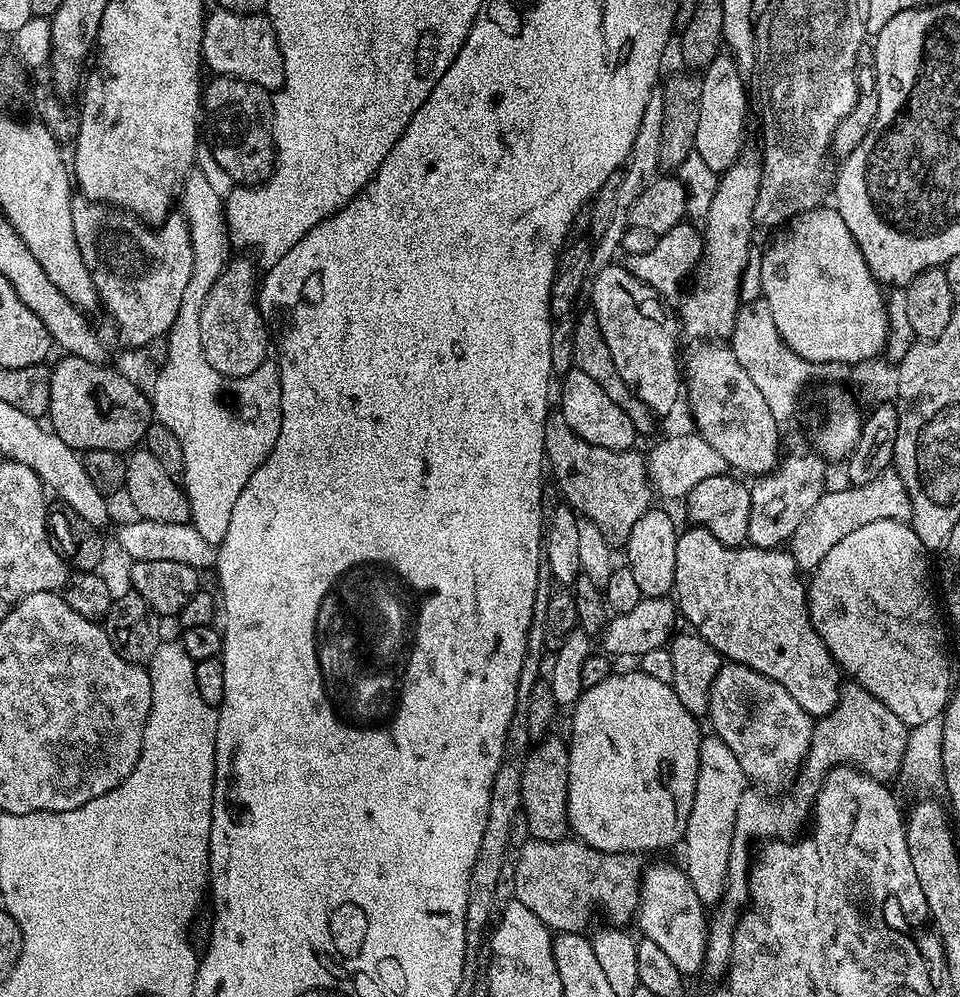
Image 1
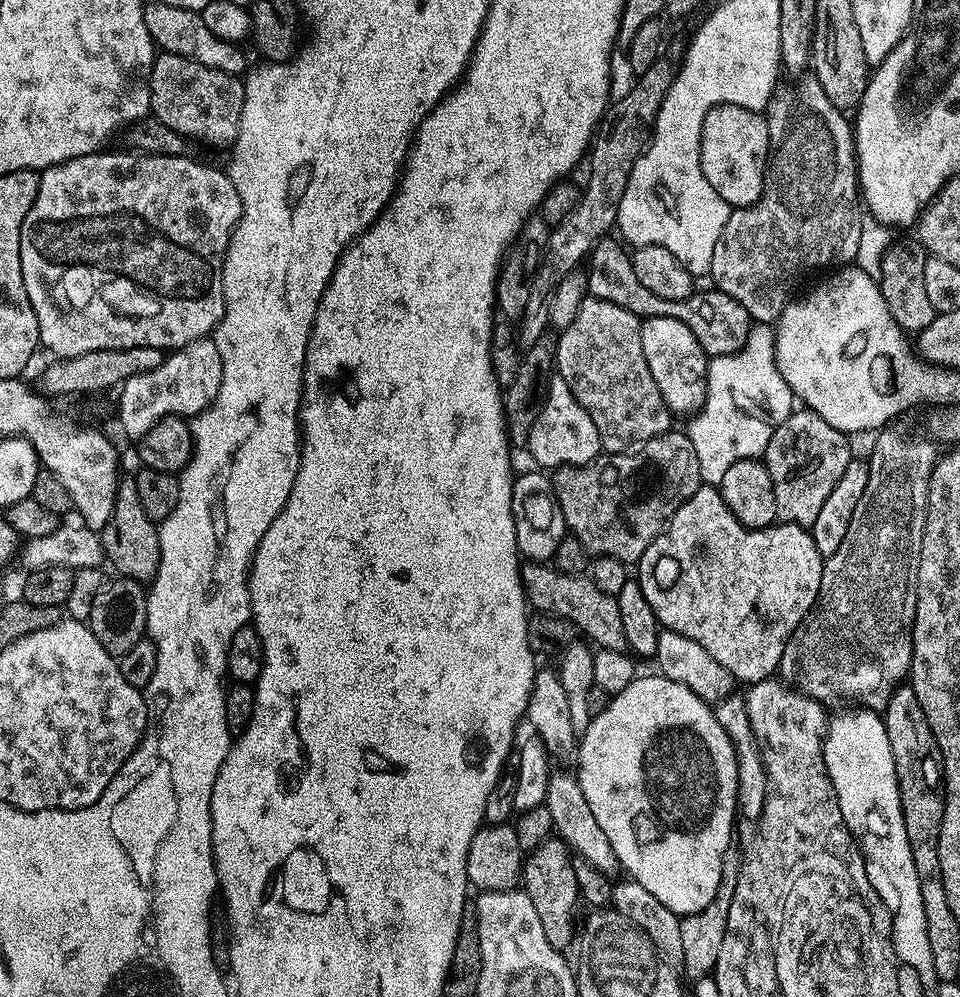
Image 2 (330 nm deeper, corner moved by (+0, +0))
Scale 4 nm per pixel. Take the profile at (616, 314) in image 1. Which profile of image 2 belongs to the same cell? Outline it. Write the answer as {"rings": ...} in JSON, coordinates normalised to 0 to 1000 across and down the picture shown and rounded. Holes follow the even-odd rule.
{"rings":[[[613,297],[602,307],[598,323],[585,330],[582,334],[583,342],[577,345],[578,372],[588,380],[594,395],[598,395],[610,415],[615,415],[619,427],[623,427],[626,450],[633,455],[666,447],[672,441],[688,437],[701,428],[701,414],[697,413],[669,355],[667,323],[668,318],[656,315],[656,311],[648,311],[648,307],[640,307],[640,303]]]}

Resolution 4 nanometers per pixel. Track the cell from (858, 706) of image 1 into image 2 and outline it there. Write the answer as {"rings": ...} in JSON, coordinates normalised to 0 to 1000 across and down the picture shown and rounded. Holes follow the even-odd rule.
{"rings":[[[925,427],[911,438],[913,446],[908,449],[908,457],[903,458],[904,482],[902,495],[898,495],[898,504],[894,504],[894,512],[890,512],[890,520],[885,520],[885,528],[881,532],[881,540],[877,540],[877,548],[869,552],[867,558],[858,563],[856,584],[852,592],[850,606],[841,620],[827,632],[825,639],[819,644],[819,652],[813,661],[811,677],[824,686],[831,694],[836,694],[845,702],[853,702],[859,708],[895,708],[909,712],[920,712],[927,704],[929,694],[939,689],[947,681],[950,672],[950,625],[954,619],[954,569],[958,563],[960,536],[965,528],[965,512],[967,511],[967,480],[977,460],[976,446],[970,440],[954,441],[950,433],[941,433],[933,427]]]}

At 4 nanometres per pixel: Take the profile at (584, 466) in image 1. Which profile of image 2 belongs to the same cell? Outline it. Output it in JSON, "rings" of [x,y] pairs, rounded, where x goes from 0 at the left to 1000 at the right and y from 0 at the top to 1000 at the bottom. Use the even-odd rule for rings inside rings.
{"rings":[[[697,431],[691,433],[688,437],[682,437],[676,441],[672,441],[670,445],[659,448],[657,451],[649,453],[639,453],[636,455],[626,455],[613,465],[592,465],[589,469],[580,469],[574,474],[575,490],[579,496],[581,508],[585,512],[585,520],[588,521],[588,529],[598,540],[602,540],[602,544],[606,544],[606,548],[618,559],[634,558],[635,560],[644,560],[651,564],[666,563],[669,555],[674,552],[680,544],[686,540],[700,517],[710,509],[731,487],[729,480],[729,472],[727,471],[727,455],[723,455],[723,443],[719,443],[719,439],[711,432]]]}

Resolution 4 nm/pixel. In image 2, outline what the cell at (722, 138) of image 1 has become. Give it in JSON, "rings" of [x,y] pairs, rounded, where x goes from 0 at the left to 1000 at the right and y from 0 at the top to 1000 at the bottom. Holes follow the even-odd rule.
{"rings":[[[750,104],[744,110],[740,110],[740,114],[735,114],[735,118],[731,122],[731,142],[729,143],[729,161],[731,162],[731,175],[735,175],[735,183],[740,183],[740,187],[744,187],[744,191],[748,191],[748,195],[765,209],[776,209],[785,203],[790,203],[790,199],[796,190],[796,173],[800,169],[800,121],[793,113],[782,112],[776,108],[770,108],[764,104]]]}

